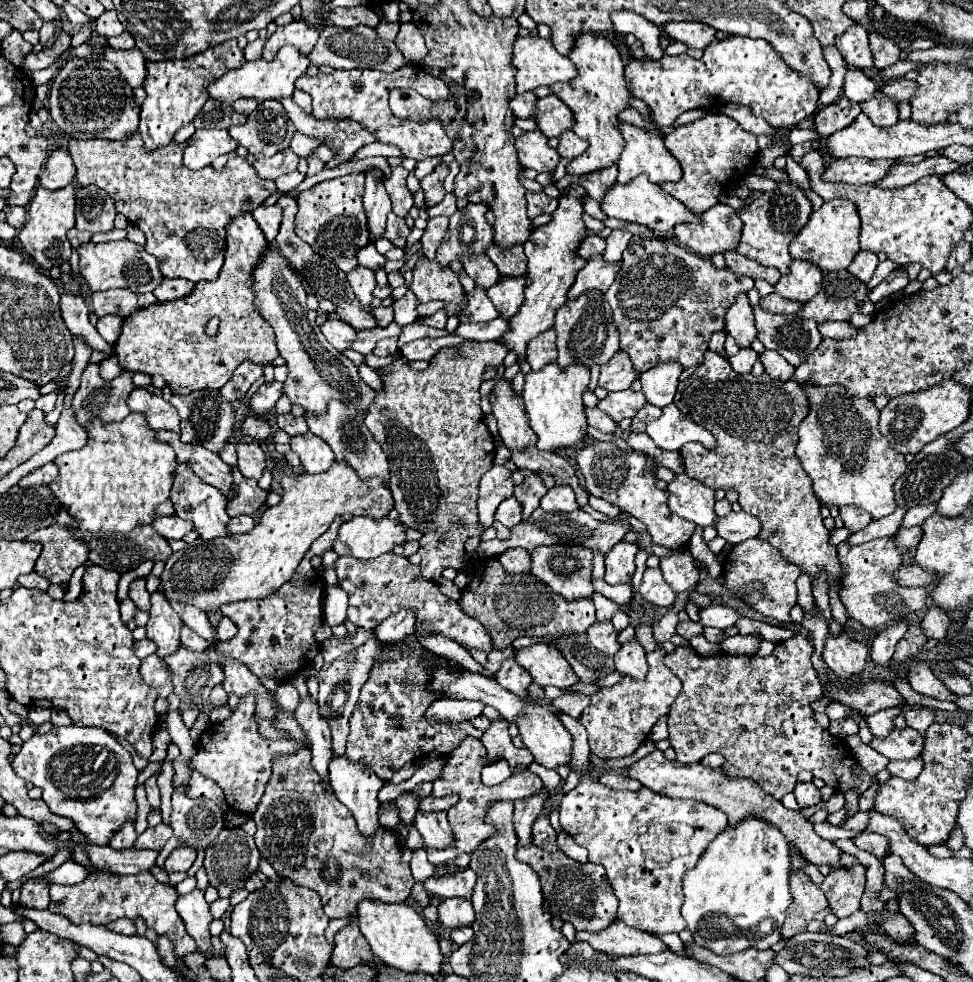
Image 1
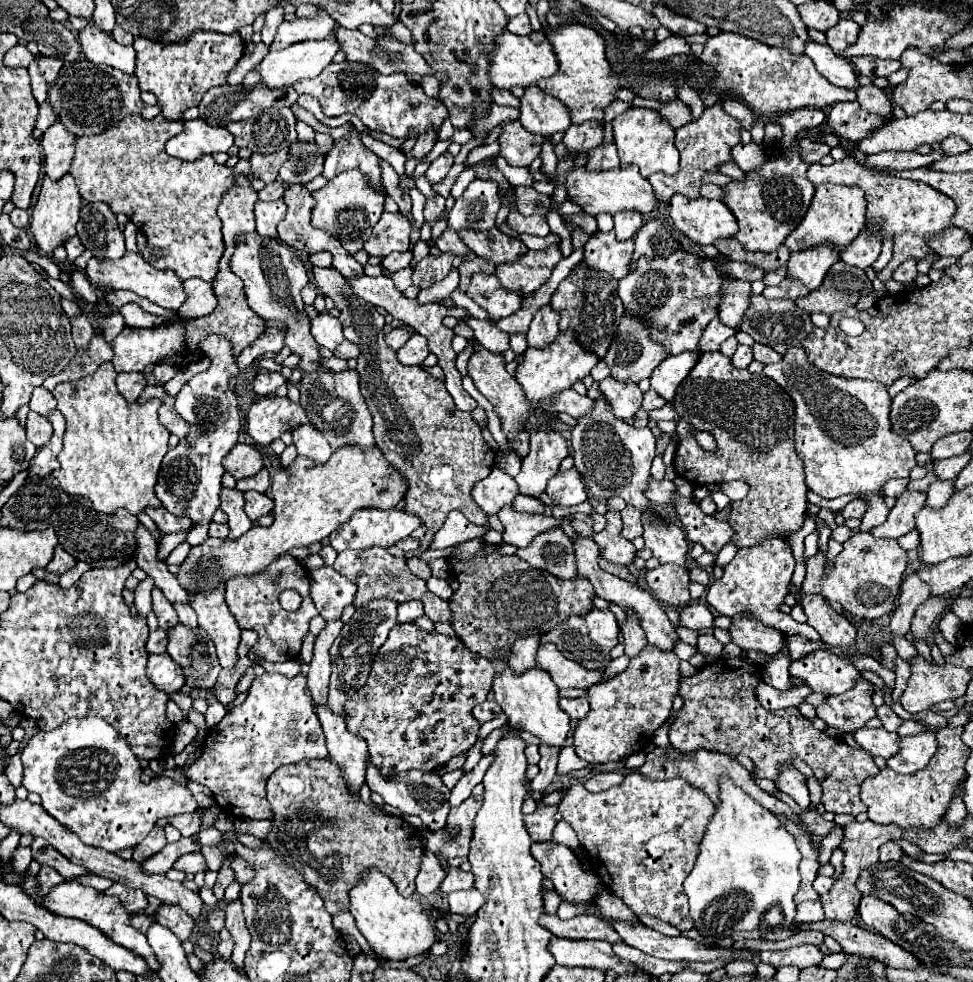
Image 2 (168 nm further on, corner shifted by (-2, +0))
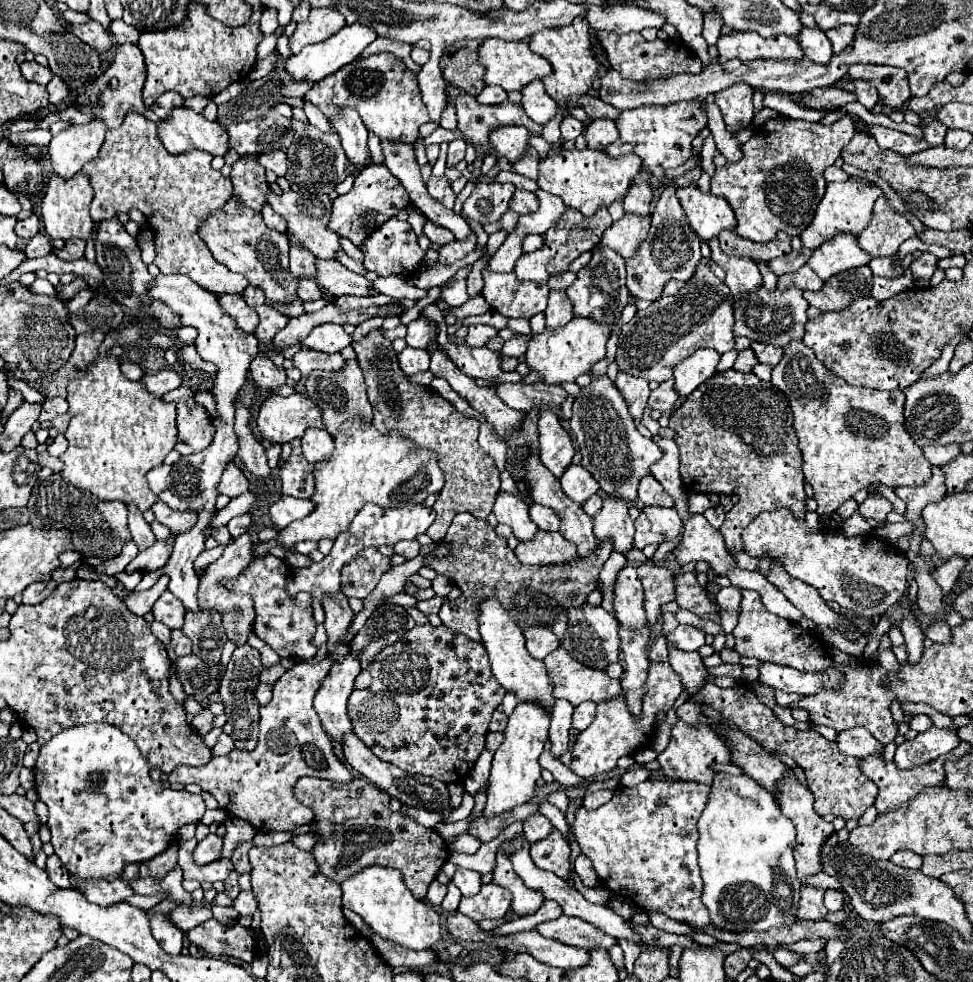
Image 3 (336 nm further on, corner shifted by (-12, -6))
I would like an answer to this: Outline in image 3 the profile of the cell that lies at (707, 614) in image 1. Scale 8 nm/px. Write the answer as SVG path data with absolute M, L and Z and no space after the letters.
M679 624L677 630L667 634L665 638L671 640L677 648L687 650L687 652L697 650L699 646L705 644L705 632L701 628L697 628L697 626L689 626L689 624Z

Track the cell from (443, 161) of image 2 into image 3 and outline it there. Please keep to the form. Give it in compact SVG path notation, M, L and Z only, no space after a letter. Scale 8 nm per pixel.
M453 140L449 142L449 152L447 152L447 168L457 168L457 164L465 158L465 140Z

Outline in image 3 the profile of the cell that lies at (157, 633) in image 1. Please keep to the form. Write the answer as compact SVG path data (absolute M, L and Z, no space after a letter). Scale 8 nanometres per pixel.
M165 590L159 600L153 606L153 614L157 622L167 624L171 630L177 630L183 626L183 618L185 618L185 606L181 604L181 600L177 596L173 596L169 590Z

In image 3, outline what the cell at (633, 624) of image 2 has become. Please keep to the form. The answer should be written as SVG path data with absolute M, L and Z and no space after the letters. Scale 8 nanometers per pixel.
M625 566L617 574L615 582L615 616L625 630L647 628L647 612L645 612L645 594L641 580L633 566Z

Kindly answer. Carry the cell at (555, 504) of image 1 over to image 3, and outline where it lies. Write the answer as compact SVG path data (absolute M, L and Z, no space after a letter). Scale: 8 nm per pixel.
M571 464L565 470L559 482L561 482L561 490L577 504L587 502L599 490L597 480L583 466L575 466L575 464Z

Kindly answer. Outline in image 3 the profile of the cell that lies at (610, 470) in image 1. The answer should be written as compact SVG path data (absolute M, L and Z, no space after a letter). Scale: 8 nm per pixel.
M591 376L591 384L581 388L581 394L573 402L571 430L575 432L579 452L583 454L581 466L599 482L603 494L637 502L639 482L643 476L651 474L651 466L663 458L663 450L657 446L657 442L637 432L621 392L607 376Z

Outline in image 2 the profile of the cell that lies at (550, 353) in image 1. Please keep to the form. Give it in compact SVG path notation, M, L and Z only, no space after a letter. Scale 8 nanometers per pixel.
M547 304L547 308L539 308L535 312L535 320L531 320L531 328L527 332L527 344L531 348L543 348L551 344L559 334L559 314Z

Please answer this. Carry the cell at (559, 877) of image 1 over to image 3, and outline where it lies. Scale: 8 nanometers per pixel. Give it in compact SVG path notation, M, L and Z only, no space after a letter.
M559 830L541 842L531 844L531 858L541 870L549 870L563 880L571 880L571 848Z

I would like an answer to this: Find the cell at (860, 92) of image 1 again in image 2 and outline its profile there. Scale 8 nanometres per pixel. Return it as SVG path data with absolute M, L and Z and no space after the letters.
M807 40L805 44L805 54L815 62L817 72L821 76L825 76L831 84L835 86L843 86L843 88L851 88L857 90L857 74L853 70L853 66L839 58L827 44L819 44L813 40Z

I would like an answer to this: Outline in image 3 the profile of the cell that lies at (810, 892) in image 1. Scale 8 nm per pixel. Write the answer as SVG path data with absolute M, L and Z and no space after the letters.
M789 774L783 782L779 782L779 790L781 790L781 794L777 796L777 800L779 800L781 812L795 824L795 830L797 830L797 844L795 844L797 874L799 874L799 880L803 882L803 886L809 886L809 884L807 884L807 878L823 872L821 848L823 848L825 840L835 832L835 828L833 828L833 824L825 822L825 820L815 812L815 808L813 808L813 802L815 802L813 792L811 792L809 788L801 786L793 774Z

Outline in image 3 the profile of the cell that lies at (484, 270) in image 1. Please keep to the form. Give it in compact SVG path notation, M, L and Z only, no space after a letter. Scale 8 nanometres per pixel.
M427 222L425 228L423 228L423 232L425 232L425 236L427 236L433 244L439 244L439 246L451 244L451 242L455 240L455 236L453 236L449 230L445 230L445 228L441 228L441 226L435 226L433 222Z

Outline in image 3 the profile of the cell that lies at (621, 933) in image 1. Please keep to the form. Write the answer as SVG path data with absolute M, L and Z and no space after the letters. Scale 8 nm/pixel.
M559 916L555 920L541 922L537 924L537 932L545 938L585 950L609 950L611 946L617 944L617 938L607 936L605 932L597 930L593 924L571 916Z

